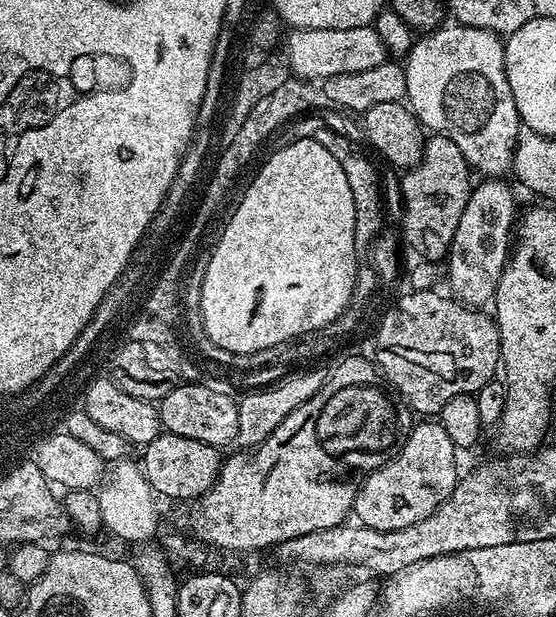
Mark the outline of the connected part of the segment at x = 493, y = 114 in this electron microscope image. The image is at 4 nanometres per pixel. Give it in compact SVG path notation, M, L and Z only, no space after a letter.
M445 24L432 31L433 50L429 50L429 42L425 38L428 37L421 36L414 41L403 62L407 76L405 96L409 109L426 131L442 134L447 136L447 140L452 140L476 173L478 170L481 176L500 179L505 173L510 173L517 140L523 130L505 71L505 43L502 35L483 28Z

